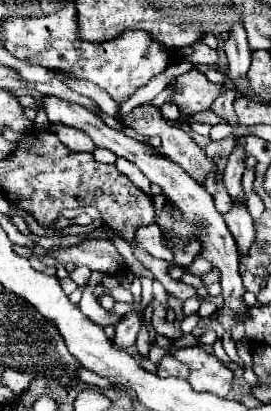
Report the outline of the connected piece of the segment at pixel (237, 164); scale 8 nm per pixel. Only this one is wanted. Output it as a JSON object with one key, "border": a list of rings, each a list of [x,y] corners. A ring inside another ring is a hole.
{"border":[[[235,146],[233,154],[229,156],[225,174],[223,174],[223,184],[225,184],[227,194],[231,196],[235,206],[247,206],[247,196],[245,196],[245,192],[241,188],[241,176],[243,176],[243,170],[245,170],[243,160],[245,160],[243,150],[239,146]]]}

